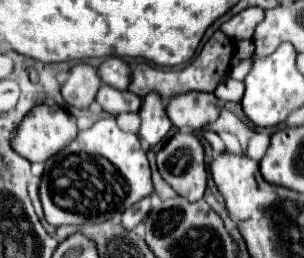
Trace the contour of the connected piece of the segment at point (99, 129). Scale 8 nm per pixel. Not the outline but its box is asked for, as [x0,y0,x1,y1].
[39,116,153,226]

